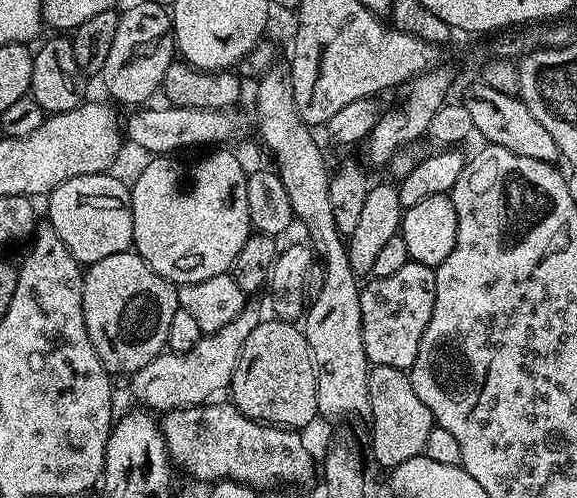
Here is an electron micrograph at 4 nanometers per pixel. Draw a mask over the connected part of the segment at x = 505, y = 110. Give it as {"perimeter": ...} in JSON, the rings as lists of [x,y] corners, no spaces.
{"perimeter":[[[475,81],[466,91],[464,102],[468,114],[472,117],[475,132],[483,135],[487,144],[495,147],[506,147],[512,153],[520,153],[520,157],[536,157],[536,161],[557,164],[560,156],[556,141],[552,141],[548,129],[532,117],[528,105],[524,105],[518,95],[499,93],[486,83]]]}

